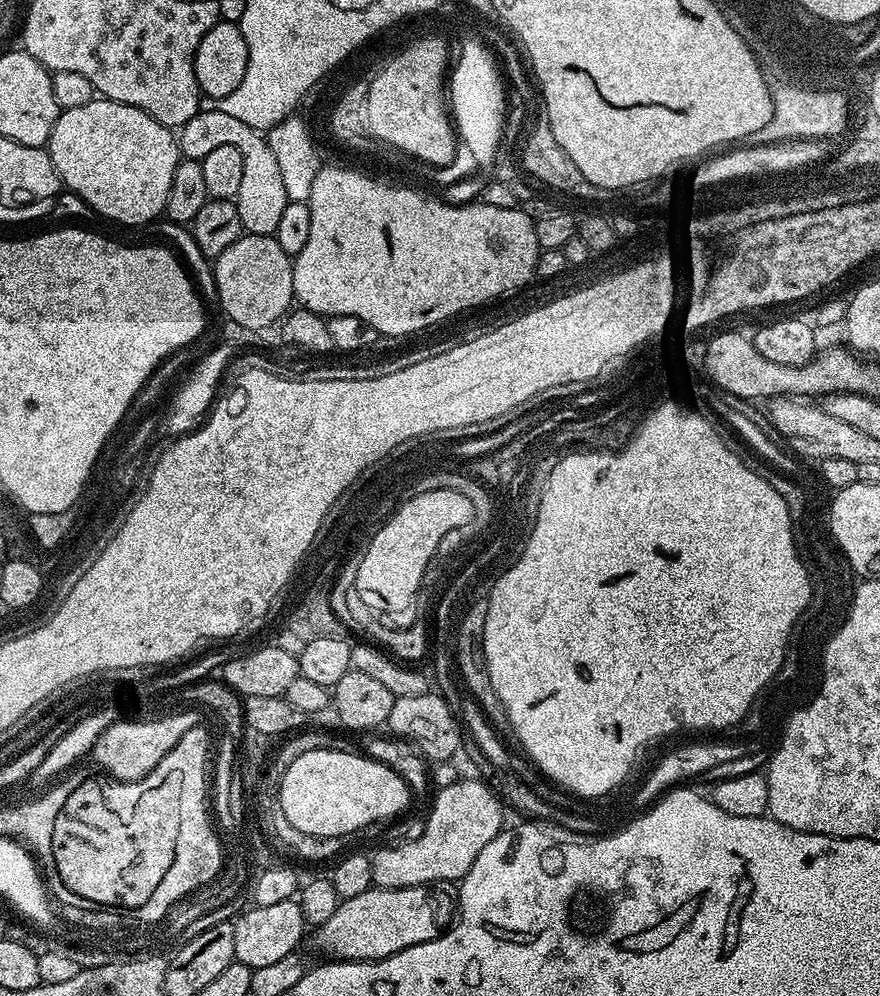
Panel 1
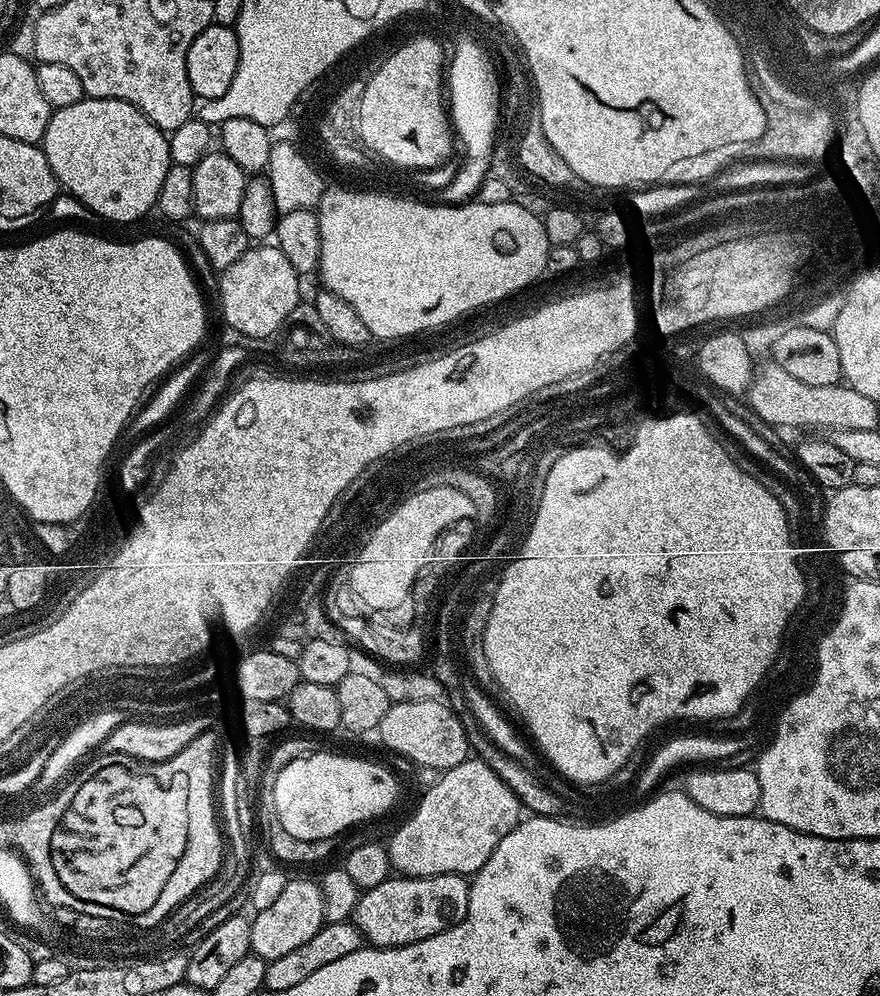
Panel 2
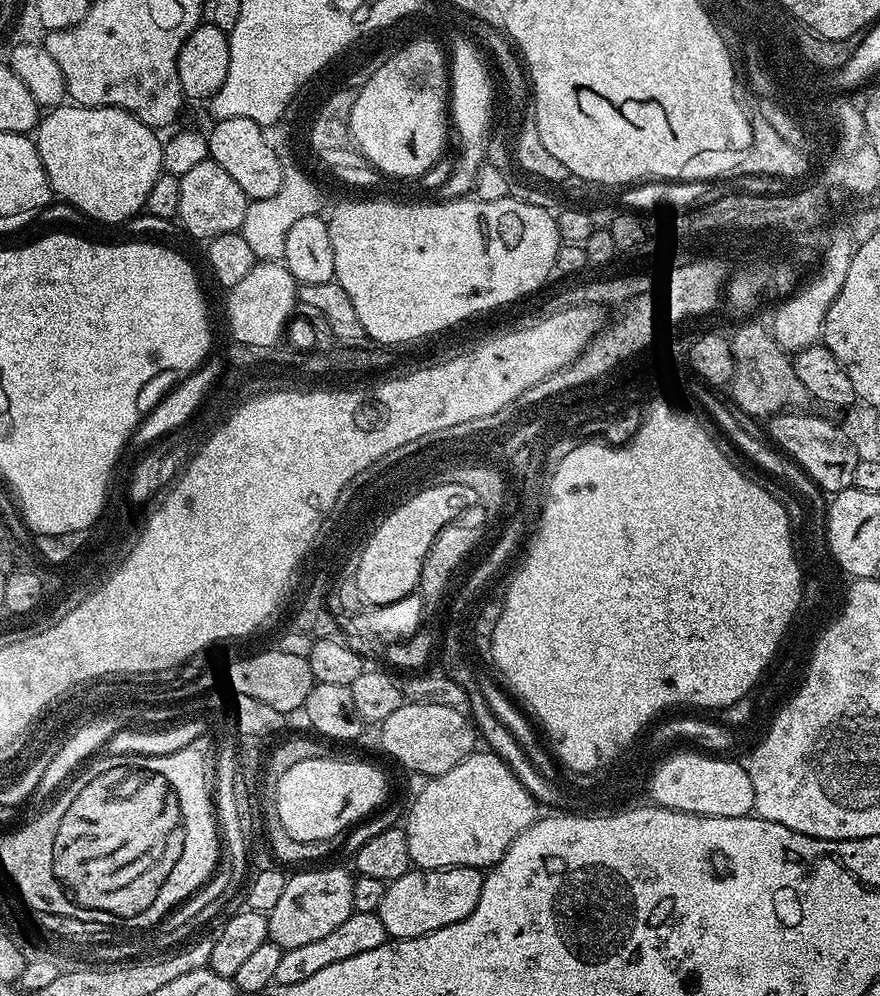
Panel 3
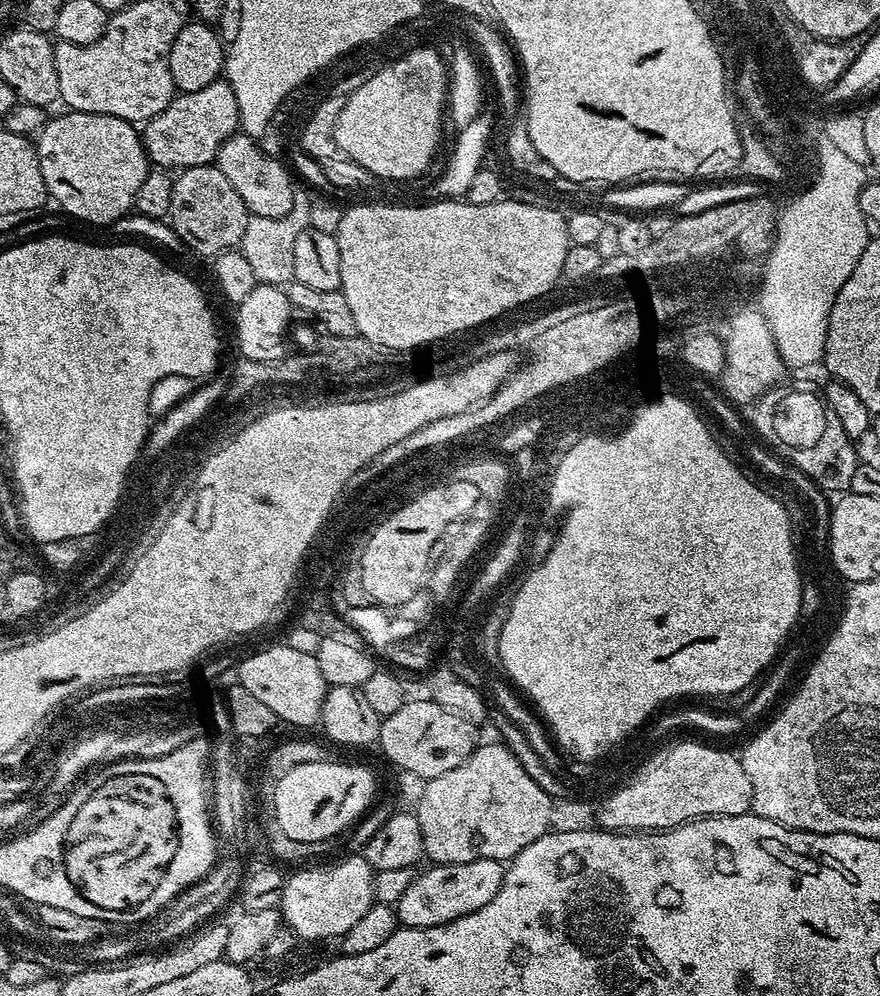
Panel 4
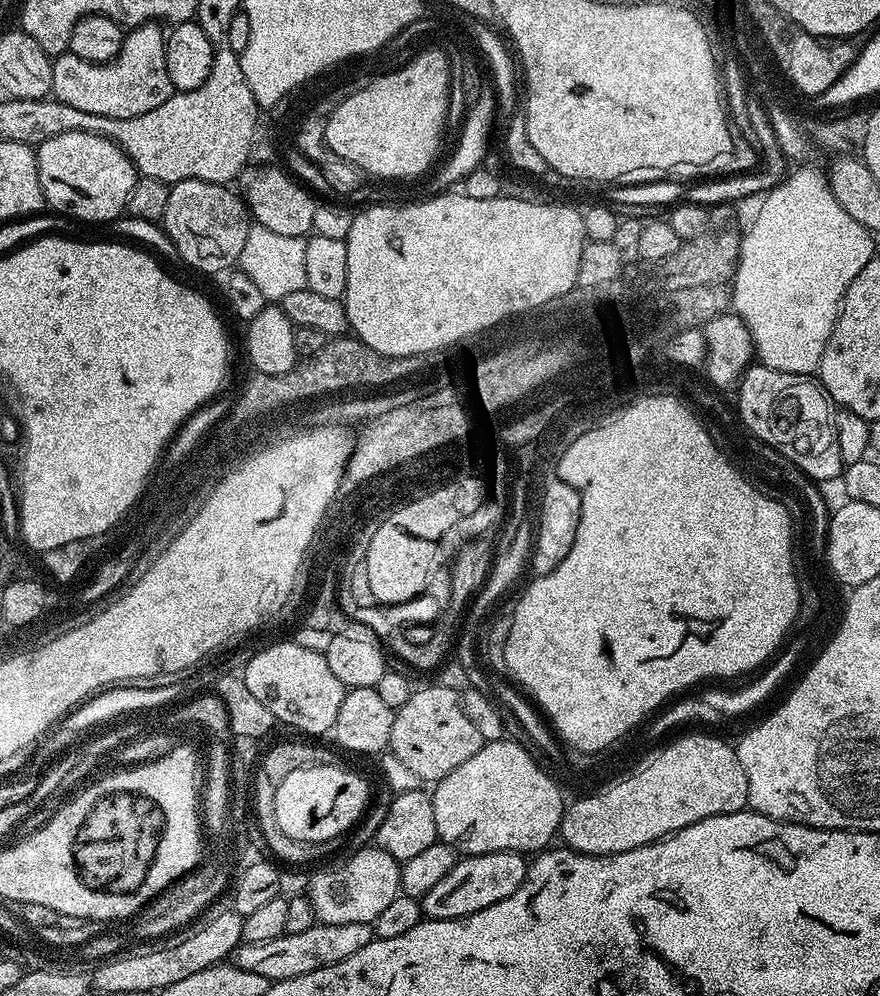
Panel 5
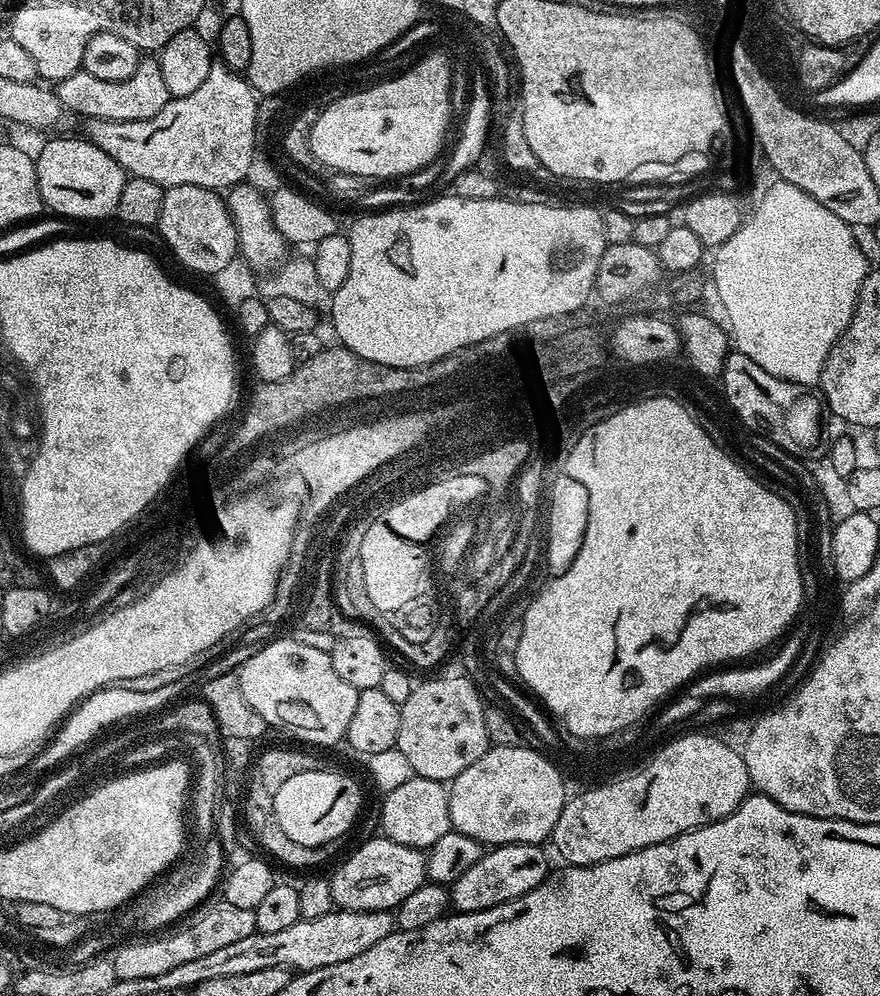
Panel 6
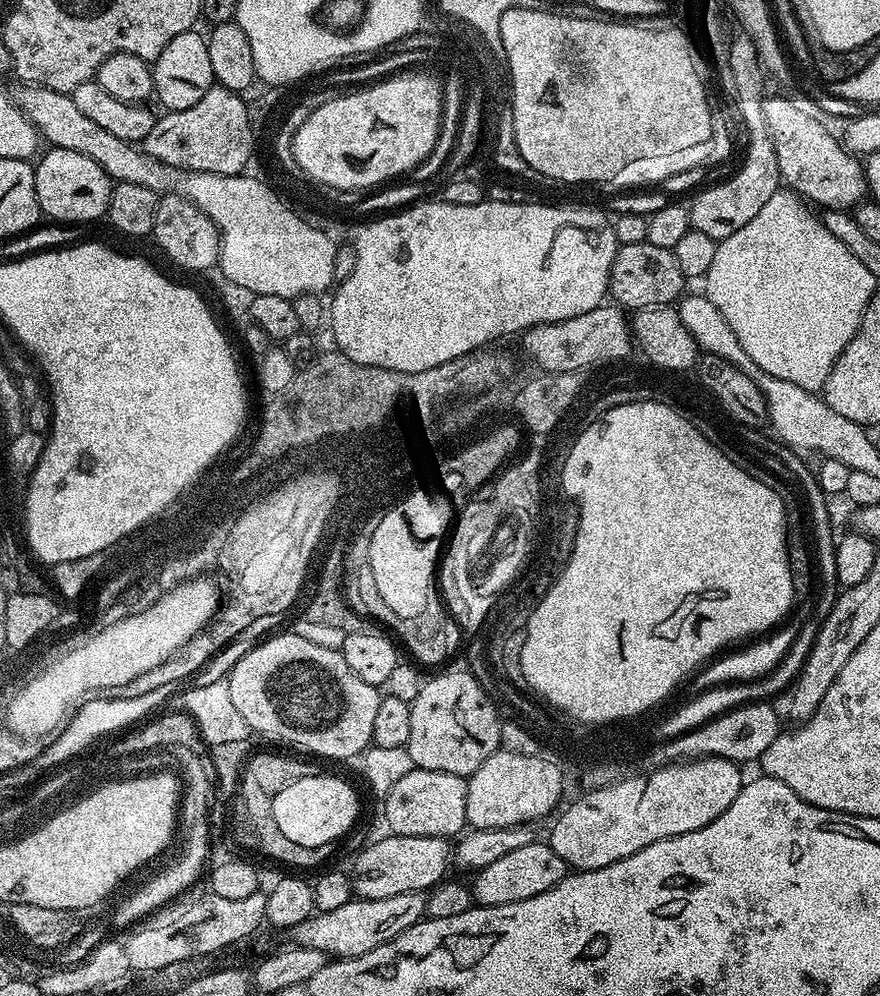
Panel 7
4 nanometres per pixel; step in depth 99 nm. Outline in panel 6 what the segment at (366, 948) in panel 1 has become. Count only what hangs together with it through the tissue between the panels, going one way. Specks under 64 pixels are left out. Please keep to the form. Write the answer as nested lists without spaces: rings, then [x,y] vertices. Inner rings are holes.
[[[502,844],[485,851],[481,860],[474,862],[462,878],[458,878],[450,885],[450,904],[456,912],[481,912],[499,904],[510,902],[514,898],[522,898],[534,886],[538,886],[548,876],[550,865],[545,849],[539,844]]]

